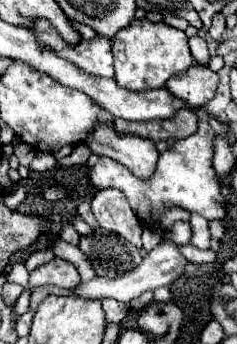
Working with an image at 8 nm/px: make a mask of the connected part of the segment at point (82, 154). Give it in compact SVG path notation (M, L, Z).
M79 144L79 146L75 146L73 148L73 152L67 156L67 158L63 158L59 164L61 166L81 166L81 164L85 164L87 162L87 158L89 158L89 154L91 154L91 150L87 148L87 146L83 146L83 144Z

